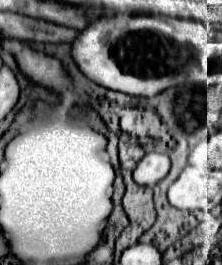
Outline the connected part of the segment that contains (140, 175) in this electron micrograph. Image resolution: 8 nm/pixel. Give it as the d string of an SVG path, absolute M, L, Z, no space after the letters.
M149 153L133 171L133 181L143 187L157 185L169 173L169 157L165 153Z

